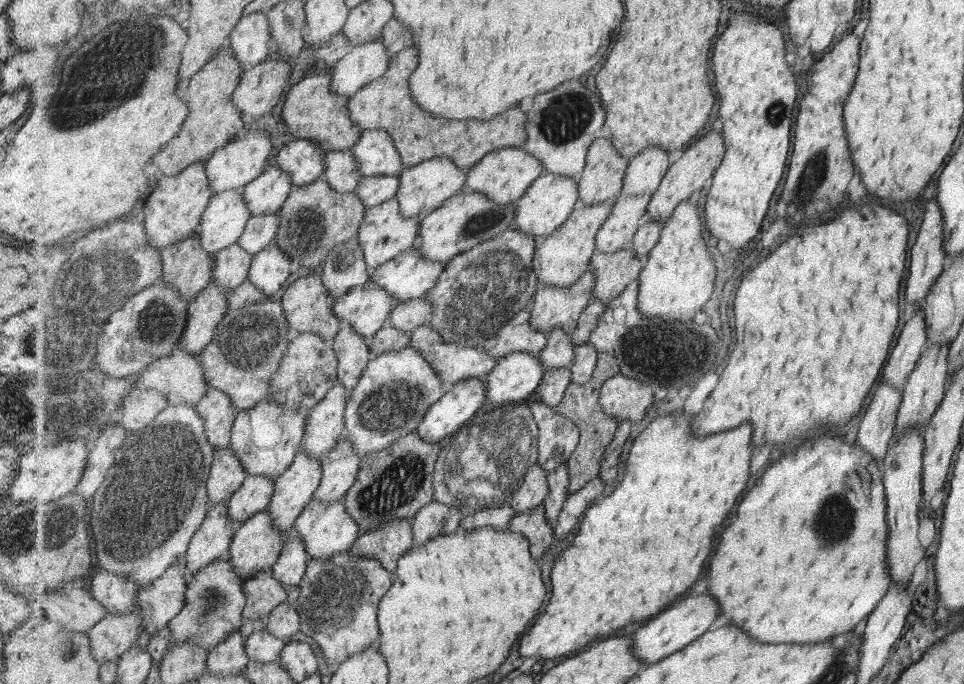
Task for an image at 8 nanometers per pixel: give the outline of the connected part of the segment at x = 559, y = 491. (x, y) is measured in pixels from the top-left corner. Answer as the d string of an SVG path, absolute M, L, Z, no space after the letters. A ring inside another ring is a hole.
M568 462L561 465L558 469L551 471L548 474L548 479L550 490L545 500L546 515L549 522L556 526L565 501L571 496L569 494L571 477Z

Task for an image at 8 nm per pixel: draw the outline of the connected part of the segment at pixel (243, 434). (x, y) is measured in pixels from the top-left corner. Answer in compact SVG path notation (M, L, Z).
M269 397L253 408L237 413L232 430L232 443L229 448L233 449L242 460L248 476L261 477L265 475L276 479L290 468L301 449L310 411L305 408L292 409L285 403L278 403Z

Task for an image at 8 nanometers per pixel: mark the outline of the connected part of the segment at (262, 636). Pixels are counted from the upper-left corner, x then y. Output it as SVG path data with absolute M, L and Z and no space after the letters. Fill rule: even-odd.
M265 627L250 635L246 643L246 651L251 661L273 662L282 656L287 643L285 639L275 638L275 635Z

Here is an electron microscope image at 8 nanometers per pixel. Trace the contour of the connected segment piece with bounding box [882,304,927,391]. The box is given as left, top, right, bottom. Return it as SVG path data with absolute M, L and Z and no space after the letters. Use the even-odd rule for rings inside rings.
M920 304L897 336L890 358L887 358L887 366L883 366L882 380L897 391L902 391L926 345L925 310Z

